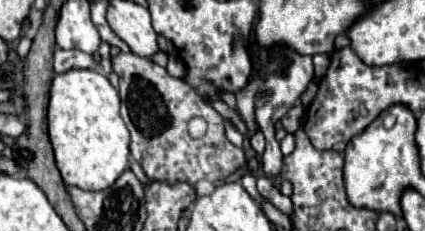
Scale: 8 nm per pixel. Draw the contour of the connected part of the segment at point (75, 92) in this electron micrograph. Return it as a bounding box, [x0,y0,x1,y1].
[49,69,129,191]

